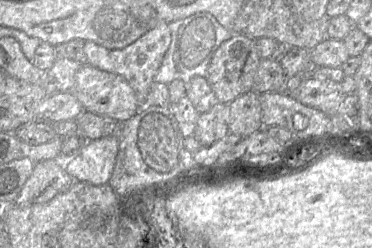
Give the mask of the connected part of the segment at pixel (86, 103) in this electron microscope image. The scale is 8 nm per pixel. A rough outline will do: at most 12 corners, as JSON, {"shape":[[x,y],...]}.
{"shape":[[88,63],[73,93],[119,123],[141,108],[124,76]]}

